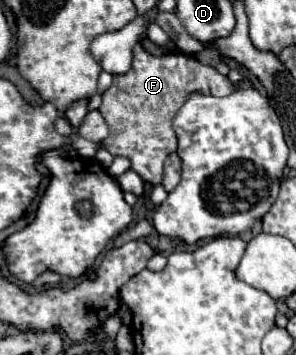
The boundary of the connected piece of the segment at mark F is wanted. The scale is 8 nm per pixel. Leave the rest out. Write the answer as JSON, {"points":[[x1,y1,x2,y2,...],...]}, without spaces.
{"points":[[137,44,133,48,131,70,121,76,113,76,113,84,105,90,103,104,99,106,99,112,109,124,109,136,103,140,103,148,113,156,129,158,131,168,145,182,159,184,165,158,177,150,177,136,171,122,187,96,193,92,229,96,233,90,235,86,227,76,221,76,215,68,201,64,193,56,179,52,153,56]]}

